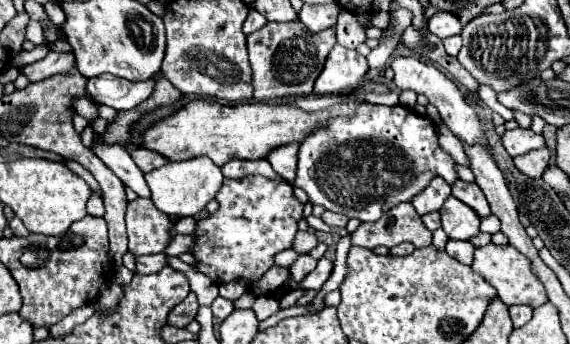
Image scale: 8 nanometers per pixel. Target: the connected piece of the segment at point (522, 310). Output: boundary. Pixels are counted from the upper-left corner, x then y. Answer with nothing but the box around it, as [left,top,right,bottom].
[510,305,532,327]

